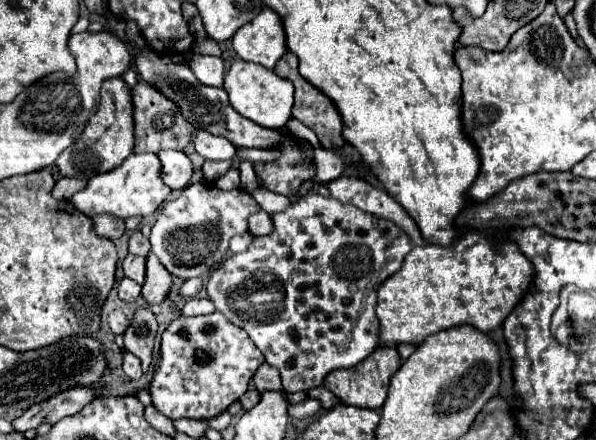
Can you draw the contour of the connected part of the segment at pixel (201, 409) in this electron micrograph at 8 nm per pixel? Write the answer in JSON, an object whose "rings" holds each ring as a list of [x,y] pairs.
{"rings":[[[215,311],[201,317],[177,317],[161,335],[159,361],[149,383],[153,407],[169,419],[213,419],[227,411],[249,387],[251,377],[265,363],[249,335]]]}

